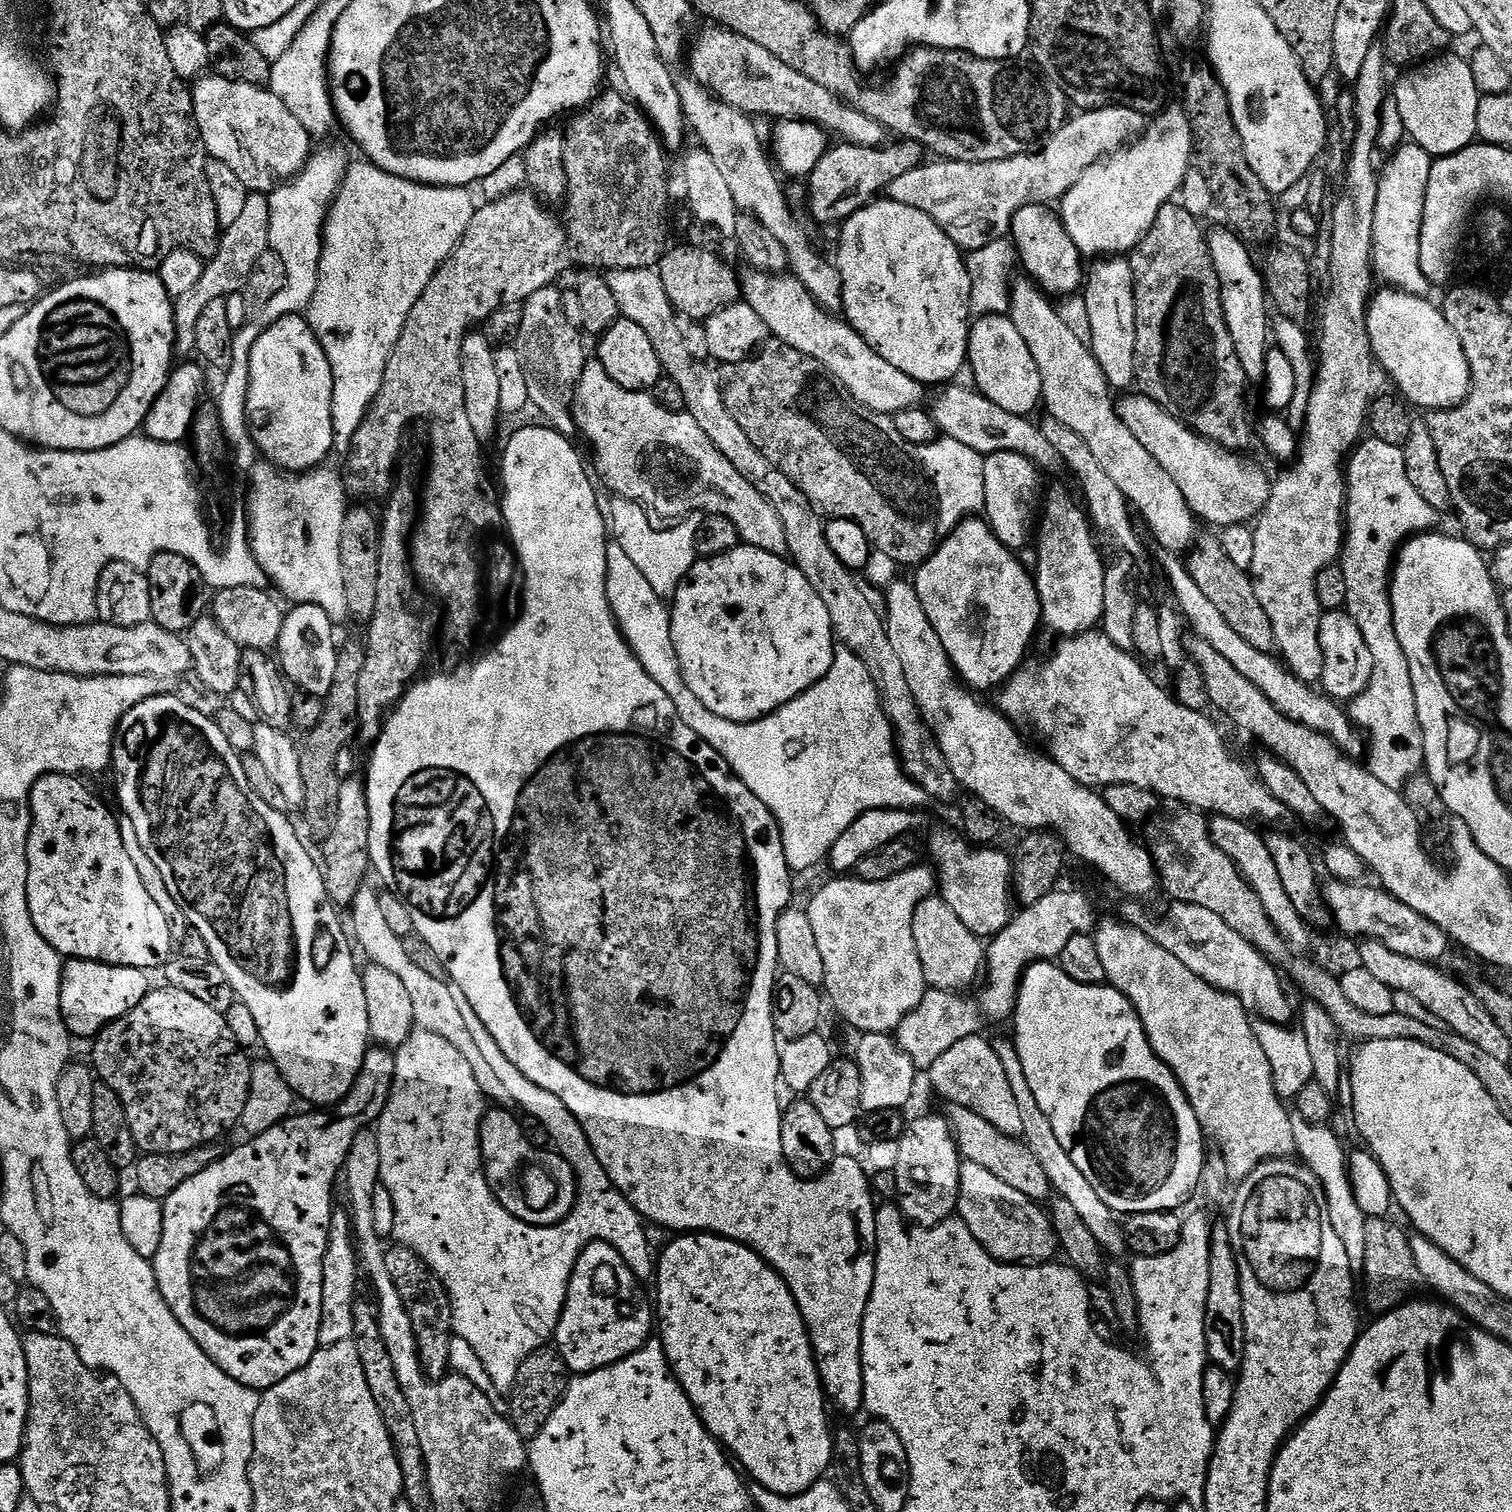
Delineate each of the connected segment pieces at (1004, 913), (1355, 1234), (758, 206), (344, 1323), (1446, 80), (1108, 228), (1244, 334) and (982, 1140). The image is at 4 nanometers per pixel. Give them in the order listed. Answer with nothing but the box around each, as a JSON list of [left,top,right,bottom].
[[932,832,1014,938],[1292,1115,1366,1273],[676,78,841,309],[318,1211,358,1348],[1396,54,1482,158],[1058,107,1194,258],[1207,228,1270,350],[942,1104,1053,1202]]

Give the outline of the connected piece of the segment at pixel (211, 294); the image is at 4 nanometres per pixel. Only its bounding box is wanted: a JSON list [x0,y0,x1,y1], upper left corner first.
[173,192,270,358]

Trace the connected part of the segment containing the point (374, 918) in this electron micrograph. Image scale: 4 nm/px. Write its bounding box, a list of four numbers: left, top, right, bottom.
[350,886,503,1097]

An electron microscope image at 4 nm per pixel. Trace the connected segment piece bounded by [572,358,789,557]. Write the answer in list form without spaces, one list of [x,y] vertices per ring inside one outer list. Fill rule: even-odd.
[[[592,358],[582,370],[582,378],[572,403],[572,414],[579,435],[584,435],[592,443],[592,452],[596,455],[596,472],[604,479],[609,493],[625,496],[627,500],[641,504],[645,512],[656,518],[661,516],[664,522],[676,522],[693,514],[725,516],[734,522],[741,541],[747,547],[766,550],[775,556],[789,555],[786,530],[771,502],[718,451],[689,412],[671,412],[655,399],[651,391],[631,392],[618,386],[618,382],[606,374],[599,359]]]

